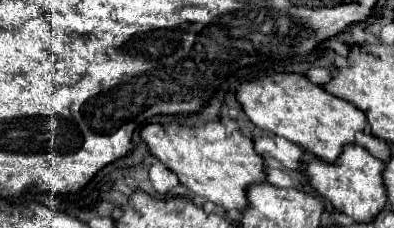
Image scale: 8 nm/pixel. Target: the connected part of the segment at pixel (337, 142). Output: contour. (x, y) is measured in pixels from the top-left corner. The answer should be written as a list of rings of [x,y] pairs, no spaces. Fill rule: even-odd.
[[[271,73],[243,81],[235,91],[245,115],[261,129],[281,135],[319,159],[335,161],[345,143],[355,143],[355,133],[367,125],[365,113],[353,103],[327,93],[299,73]]]

